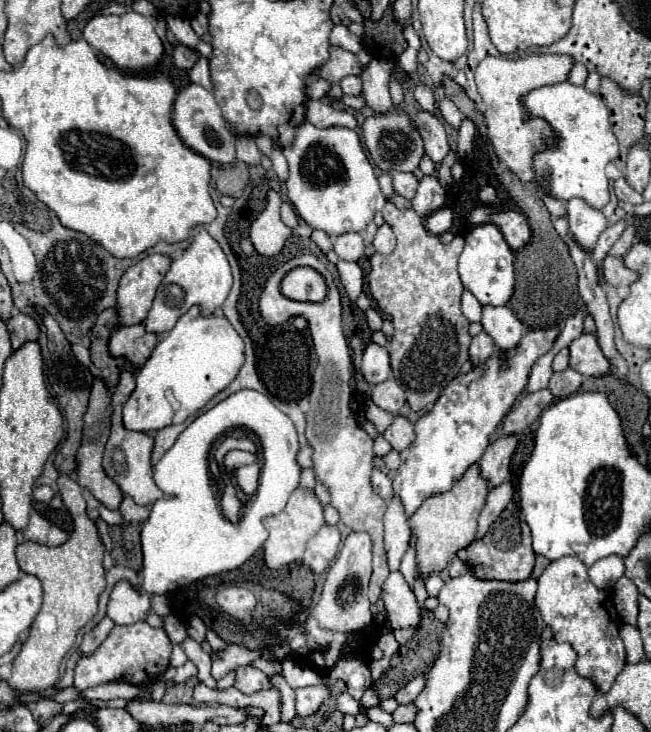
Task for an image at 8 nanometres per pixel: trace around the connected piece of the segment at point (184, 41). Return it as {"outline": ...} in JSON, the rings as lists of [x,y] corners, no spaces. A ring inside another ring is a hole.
{"outline":[[[168,17],[168,27],[170,27],[170,31],[174,33],[174,37],[176,37],[176,41],[178,41],[180,45],[186,45],[186,47],[190,47],[190,49],[198,49],[200,55],[204,55],[204,57],[208,57],[208,55],[212,53],[210,43],[200,41],[200,37],[192,31],[192,27],[190,27],[190,23],[188,23],[186,19]]]}

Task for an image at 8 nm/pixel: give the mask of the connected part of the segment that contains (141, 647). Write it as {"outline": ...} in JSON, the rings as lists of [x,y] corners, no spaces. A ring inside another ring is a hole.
{"outline":[[[138,621],[132,625],[114,625],[110,635],[102,641],[102,645],[92,655],[80,655],[74,669],[74,687],[86,689],[96,687],[100,683],[126,681],[132,685],[148,685],[168,669],[170,665],[172,643],[164,629],[154,629],[146,621]]]}

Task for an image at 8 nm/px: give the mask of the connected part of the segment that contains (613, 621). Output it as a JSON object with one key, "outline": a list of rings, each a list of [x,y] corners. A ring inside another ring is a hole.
{"outline":[[[562,557],[552,561],[540,575],[534,603],[544,623],[552,629],[554,641],[570,643],[578,653],[574,663],[576,673],[590,679],[598,691],[606,693],[626,665],[626,649],[618,635],[620,617],[612,603],[610,591],[598,589],[590,581],[588,569],[580,563],[580,559]]]}

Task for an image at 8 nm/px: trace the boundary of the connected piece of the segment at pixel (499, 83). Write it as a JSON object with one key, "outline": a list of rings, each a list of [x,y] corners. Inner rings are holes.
{"outline":[[[498,55],[498,57],[486,57],[476,67],[476,85],[478,85],[478,93],[482,95],[482,99],[488,107],[484,113],[484,121],[488,127],[488,137],[492,141],[494,153],[500,159],[500,163],[504,163],[518,179],[522,179],[526,183],[532,183],[532,151],[536,151],[536,147],[540,147],[540,135],[544,135],[544,123],[540,123],[540,119],[536,119],[536,123],[524,123],[524,111],[520,111],[520,95],[524,95],[524,91],[532,91],[532,89],[548,85],[548,83],[566,81],[572,65],[574,65],[572,59],[568,59],[566,55],[528,55],[518,61]]]}

